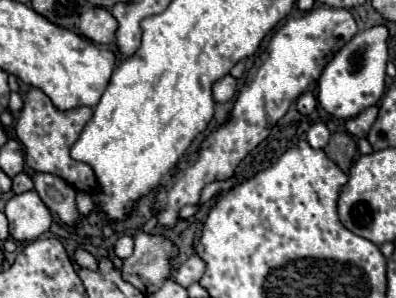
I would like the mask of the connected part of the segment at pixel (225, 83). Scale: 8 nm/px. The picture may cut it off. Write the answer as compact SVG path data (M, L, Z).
M224 75L214 83L214 99L218 103L226 103L236 93L236 79L232 75Z

